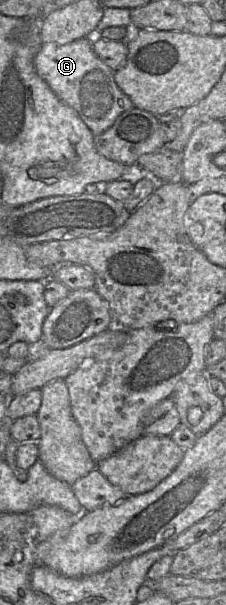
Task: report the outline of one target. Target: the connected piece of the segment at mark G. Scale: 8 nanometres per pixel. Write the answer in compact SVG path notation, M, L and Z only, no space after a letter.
M82 38L64 45L43 43L33 62L37 74L57 97L74 109L93 135L98 136L110 128L121 114L132 109L134 104L116 84L115 72L94 53L92 38Z

